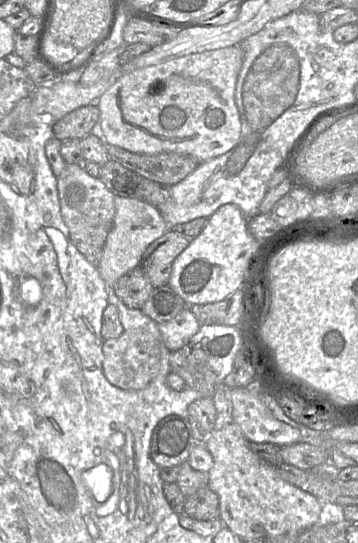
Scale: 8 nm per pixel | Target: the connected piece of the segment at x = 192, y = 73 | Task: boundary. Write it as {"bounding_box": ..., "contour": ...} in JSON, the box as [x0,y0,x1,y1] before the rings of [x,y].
{"bounding_box":[97,45,243,162],"contour":[[[239,45],[170,59],[123,74],[97,101],[106,142],[132,153],[175,152],[205,162],[230,151],[241,136],[235,88],[243,63]]]}

